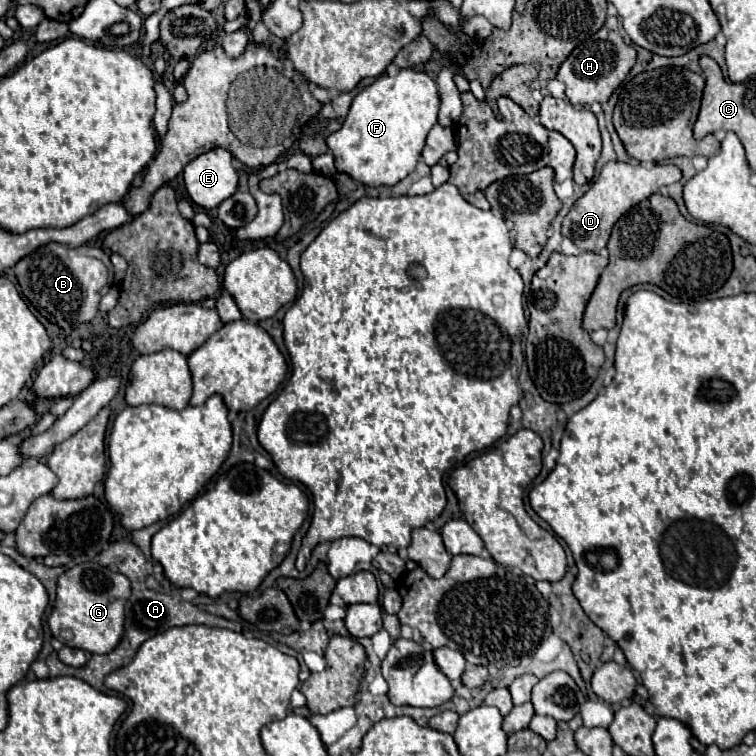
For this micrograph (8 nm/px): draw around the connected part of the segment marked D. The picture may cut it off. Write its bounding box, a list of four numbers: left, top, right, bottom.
[563,162,681,252]

